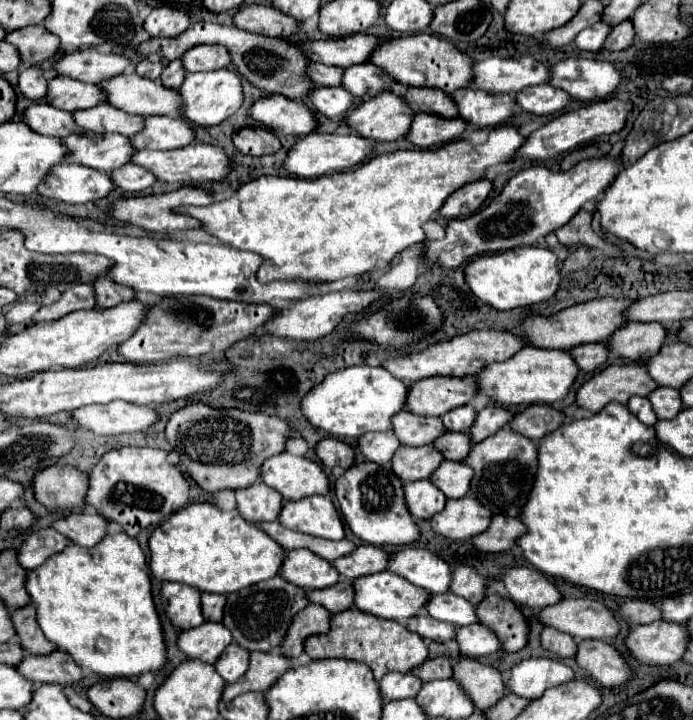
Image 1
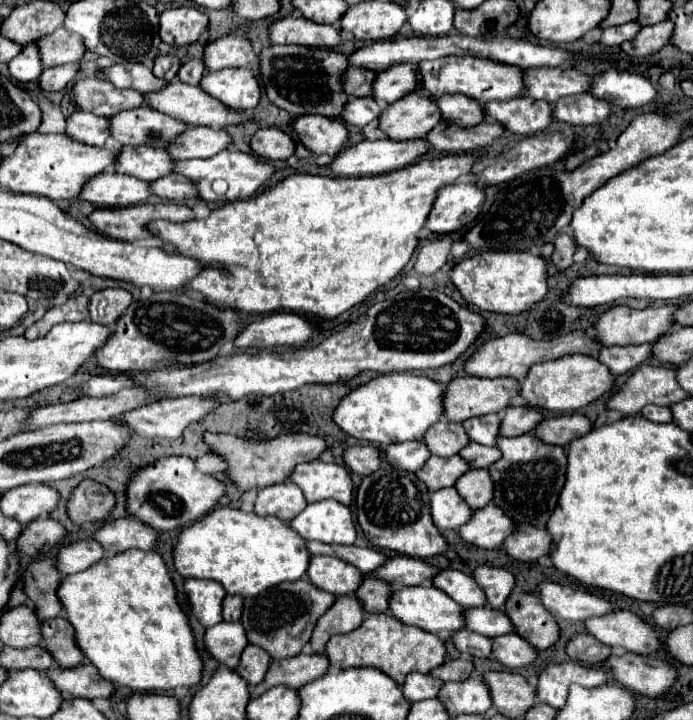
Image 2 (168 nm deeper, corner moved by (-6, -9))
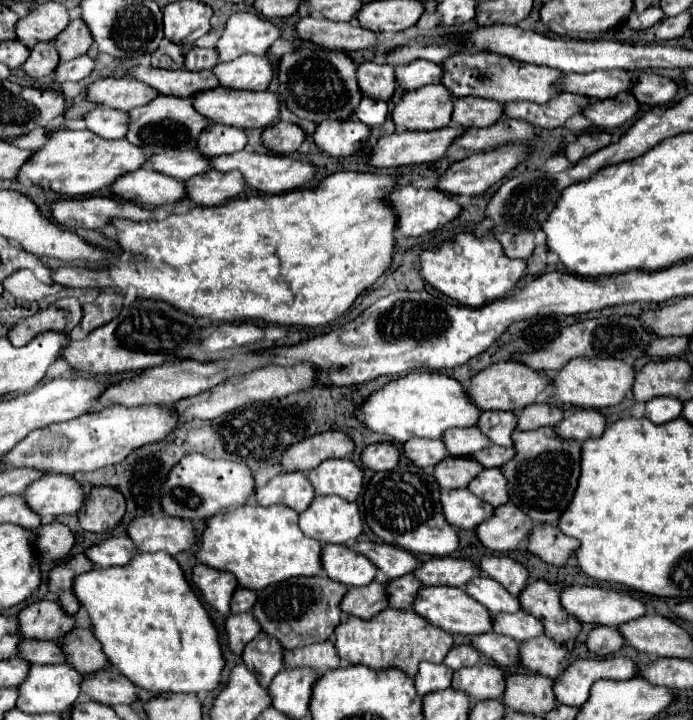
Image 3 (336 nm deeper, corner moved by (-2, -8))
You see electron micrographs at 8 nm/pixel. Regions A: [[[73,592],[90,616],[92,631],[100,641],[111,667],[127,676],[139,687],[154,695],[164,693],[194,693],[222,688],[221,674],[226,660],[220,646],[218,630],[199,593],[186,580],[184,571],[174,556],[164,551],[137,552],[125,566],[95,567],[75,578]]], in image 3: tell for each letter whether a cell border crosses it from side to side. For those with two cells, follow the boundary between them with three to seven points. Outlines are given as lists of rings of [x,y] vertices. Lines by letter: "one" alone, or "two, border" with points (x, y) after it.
A: one

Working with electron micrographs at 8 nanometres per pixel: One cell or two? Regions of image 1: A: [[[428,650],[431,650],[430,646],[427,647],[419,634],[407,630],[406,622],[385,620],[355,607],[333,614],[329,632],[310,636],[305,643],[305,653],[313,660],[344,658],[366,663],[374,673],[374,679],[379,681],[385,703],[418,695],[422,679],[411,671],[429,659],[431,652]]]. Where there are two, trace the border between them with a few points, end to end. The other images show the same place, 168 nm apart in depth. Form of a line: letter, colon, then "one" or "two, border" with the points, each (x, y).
A: two, border (410, 672), (390, 671), (378, 680)

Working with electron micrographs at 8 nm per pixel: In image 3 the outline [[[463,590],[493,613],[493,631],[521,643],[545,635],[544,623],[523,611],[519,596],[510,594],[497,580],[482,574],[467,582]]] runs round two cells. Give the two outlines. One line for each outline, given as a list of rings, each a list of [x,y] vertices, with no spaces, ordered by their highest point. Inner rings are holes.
[[[484,574],[467,582],[463,590],[472,596],[472,599],[480,602],[480,605],[488,608],[493,615],[523,611],[519,596],[513,596],[497,580]]]
[[[525,611],[497,613],[493,615],[492,623],[493,631],[511,636],[521,643],[545,635],[544,623]]]

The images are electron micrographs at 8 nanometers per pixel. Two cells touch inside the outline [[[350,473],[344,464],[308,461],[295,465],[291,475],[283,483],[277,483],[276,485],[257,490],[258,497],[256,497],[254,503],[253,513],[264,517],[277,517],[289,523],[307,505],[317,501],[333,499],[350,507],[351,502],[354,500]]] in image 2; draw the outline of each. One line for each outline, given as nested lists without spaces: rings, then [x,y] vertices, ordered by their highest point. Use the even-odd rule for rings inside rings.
[[[308,461],[295,465],[287,480],[301,489],[309,504],[333,499],[350,507],[354,500],[350,473],[344,464]]]
[[[288,480],[270,487],[263,487],[257,492],[258,497],[254,503],[253,513],[259,516],[277,517],[289,523],[309,505],[301,489]]]

